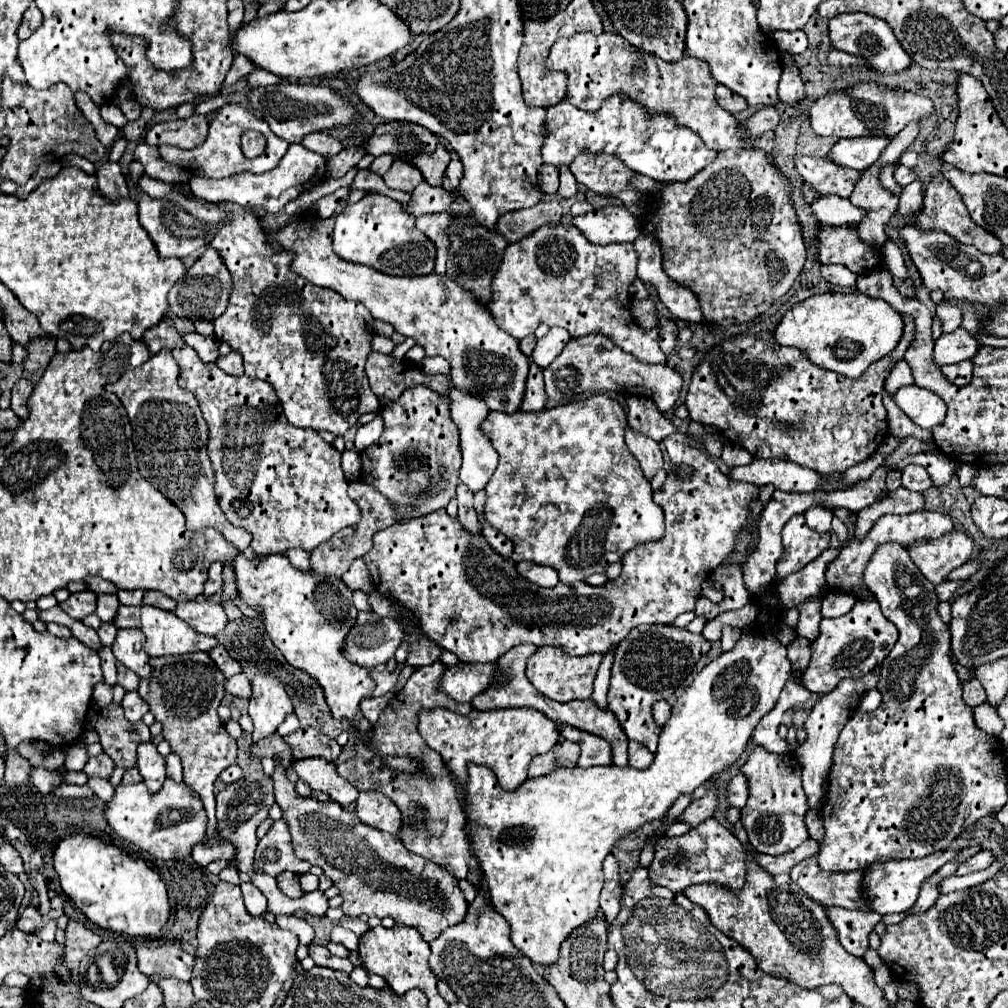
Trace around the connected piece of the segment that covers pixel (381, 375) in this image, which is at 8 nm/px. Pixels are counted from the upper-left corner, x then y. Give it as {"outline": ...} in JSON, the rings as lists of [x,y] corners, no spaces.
{"outline":[[[379,352],[369,354],[365,372],[369,376],[371,390],[375,392],[375,396],[379,396],[381,406],[391,404],[403,394],[403,390],[417,384],[431,386],[431,390],[441,396],[447,396],[451,388],[447,376],[427,376],[415,362],[395,360],[393,356],[385,356]]]}

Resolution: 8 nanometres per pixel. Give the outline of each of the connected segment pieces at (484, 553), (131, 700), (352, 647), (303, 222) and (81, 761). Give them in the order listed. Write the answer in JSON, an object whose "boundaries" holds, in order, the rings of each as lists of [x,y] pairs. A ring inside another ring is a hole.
{"boundaries":[[[[665,438],[665,440],[661,440],[661,442],[663,442],[663,446],[665,446],[665,450],[667,450],[667,454],[669,454],[669,458],[671,458],[671,468],[669,468],[669,472],[667,472],[667,482],[665,482],[663,490],[661,490],[661,492],[655,492],[655,494],[653,494],[653,500],[655,500],[655,504],[659,504],[659,506],[663,508],[663,512],[665,512],[665,536],[663,536],[663,540],[659,540],[659,544],[639,544],[639,548],[633,548],[631,552],[627,552],[627,556],[623,556],[623,560],[621,560],[621,562],[623,562],[623,572],[621,572],[621,576],[619,576],[617,580],[605,584],[605,586],[599,586],[599,588],[597,588],[597,586],[591,586],[591,584],[587,584],[587,582],[583,582],[583,584],[577,582],[577,584],[573,584],[573,586],[567,586],[567,584],[561,584],[561,582],[559,582],[555,588],[541,588],[541,586],[537,586],[537,584],[533,584],[533,582],[521,578],[521,576],[517,574],[515,562],[511,562],[509,558],[503,558],[499,552],[495,552],[495,550],[489,546],[489,542],[483,538],[483,534],[471,534],[471,532],[467,532],[467,530],[461,526],[461,522],[459,522],[457,518],[451,518],[443,508],[441,508],[439,512],[431,514],[431,516],[423,516],[423,520],[413,520],[411,524],[393,524],[393,526],[389,526],[389,528],[377,532],[377,534],[373,536],[373,548],[371,548],[369,554],[363,556],[363,562],[367,564],[367,568],[369,568],[369,572],[371,572],[371,578],[373,578],[375,588],[377,588],[385,598],[389,598],[391,602],[395,602],[395,604],[407,608],[409,612],[413,612],[413,616],[417,616],[417,620],[419,620],[421,632],[423,632],[429,640],[441,644],[445,650],[451,650],[451,652],[453,652],[461,662],[465,662],[465,664],[495,662],[499,656],[507,654],[513,646],[519,646],[519,644],[525,644],[525,642],[531,642],[531,644],[535,644],[537,648],[541,648],[541,646],[557,646],[557,648],[561,648],[561,650],[563,650],[565,654],[569,654],[569,656],[585,656],[585,654],[593,654],[593,652],[599,652],[599,654],[601,654],[601,652],[607,652],[611,646],[617,646],[617,644],[629,634],[631,628],[635,628],[635,626],[639,626],[639,624],[671,624],[679,614],[689,612],[689,610],[695,610],[695,600],[697,600],[699,594],[701,594],[701,584],[703,584],[703,580],[709,578],[709,574],[711,574],[711,572],[721,564],[721,560],[727,556],[727,552],[731,550],[735,532],[737,532],[737,530],[749,520],[749,516],[751,516],[749,504],[755,502],[755,500],[759,500],[759,488],[757,488],[757,486],[745,484],[745,482],[727,480],[727,476],[721,474],[721,470],[719,470],[719,468],[707,458],[707,454],[701,452],[699,448],[693,448],[693,446],[685,444],[685,442],[677,442],[677,440],[671,440],[671,438]],[[679,464],[685,464],[685,466],[691,466],[691,468],[693,468],[693,474],[691,474],[687,480],[677,480],[677,478],[675,478],[673,468],[679,466]]],[[[135,690],[125,694],[125,698],[123,698],[123,702],[121,702],[121,708],[123,708],[125,718],[127,718],[129,722],[139,722],[141,716],[149,710],[147,704],[143,702],[143,698],[139,696],[139,692],[135,692]]],[[[359,612],[349,630],[343,654],[349,662],[363,668],[373,668],[387,662],[403,640],[403,628],[397,620],[383,620],[375,612]]],[[[305,212],[303,218],[295,220],[287,228],[275,232],[275,238],[283,244],[285,250],[295,252],[293,268],[295,272],[303,274],[309,282],[317,286],[327,286],[339,294],[345,296],[345,300],[363,302],[371,316],[375,320],[389,322],[399,334],[413,338],[419,346],[425,348],[427,356],[441,356],[451,366],[451,382],[455,388],[461,388],[463,392],[475,392],[475,396],[483,398],[489,410],[499,410],[505,414],[519,412],[523,394],[525,394],[525,382],[529,374],[529,358],[519,350],[519,340],[503,332],[493,316],[487,312],[487,308],[463,286],[453,282],[447,274],[427,274],[427,276],[387,276],[373,268],[361,266],[361,264],[347,264],[345,260],[339,260],[333,252],[333,218],[319,220],[313,212]]],[[[75,744],[75,746],[71,746],[67,750],[67,760],[65,760],[67,770],[79,772],[79,770],[83,770],[85,762],[87,762],[87,752],[85,752],[85,748],[81,744]]]]}

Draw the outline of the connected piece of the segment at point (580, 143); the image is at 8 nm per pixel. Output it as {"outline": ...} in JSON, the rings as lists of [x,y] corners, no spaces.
{"outline":[[[617,92],[609,96],[597,112],[587,112],[579,110],[569,102],[559,102],[557,106],[551,106],[547,110],[547,140],[543,144],[543,162],[551,166],[571,166],[577,154],[581,152],[591,152],[591,154],[611,154],[619,158],[627,168],[645,174],[657,182],[685,182],[691,176],[695,176],[699,170],[703,170],[707,164],[711,164],[717,156],[715,150],[705,148],[703,140],[691,132],[685,126],[677,126],[673,116],[661,114],[661,112],[649,112],[643,108],[637,100],[631,100],[623,92]]]}

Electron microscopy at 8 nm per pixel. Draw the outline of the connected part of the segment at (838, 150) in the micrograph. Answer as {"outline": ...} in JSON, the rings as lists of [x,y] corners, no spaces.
{"outline":[[[863,136],[855,140],[839,140],[831,148],[829,158],[839,166],[863,172],[865,168],[877,162],[877,158],[883,154],[891,140],[893,140],[891,136]]]}

